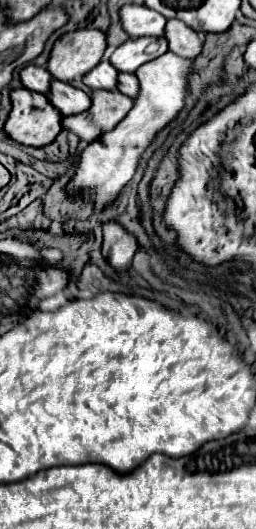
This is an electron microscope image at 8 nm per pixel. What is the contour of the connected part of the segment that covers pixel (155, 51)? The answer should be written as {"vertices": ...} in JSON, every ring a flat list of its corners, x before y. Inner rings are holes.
{"vertices":[[138,37,138,39,128,39,114,51,110,57,110,63,124,73,134,73,140,65,160,57,162,53,168,51,168,43,164,37]]}

